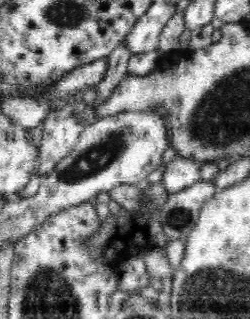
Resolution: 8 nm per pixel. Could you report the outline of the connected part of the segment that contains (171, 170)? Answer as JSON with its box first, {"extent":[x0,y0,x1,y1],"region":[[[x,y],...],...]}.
{"extent":[162,158,201,193],"region":[[[174,158],[165,165],[162,185],[170,193],[178,193],[200,181],[201,164],[193,159]]]}

